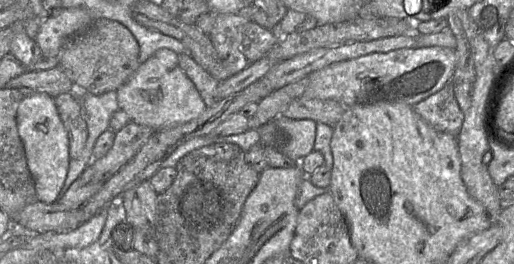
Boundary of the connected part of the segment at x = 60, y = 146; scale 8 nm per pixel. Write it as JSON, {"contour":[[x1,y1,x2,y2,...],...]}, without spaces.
{"contour":[[47,93,24,96,17,109,17,127,24,145,27,165,35,182,37,201,47,204,57,202,67,177,71,157,68,134,54,97]]}

